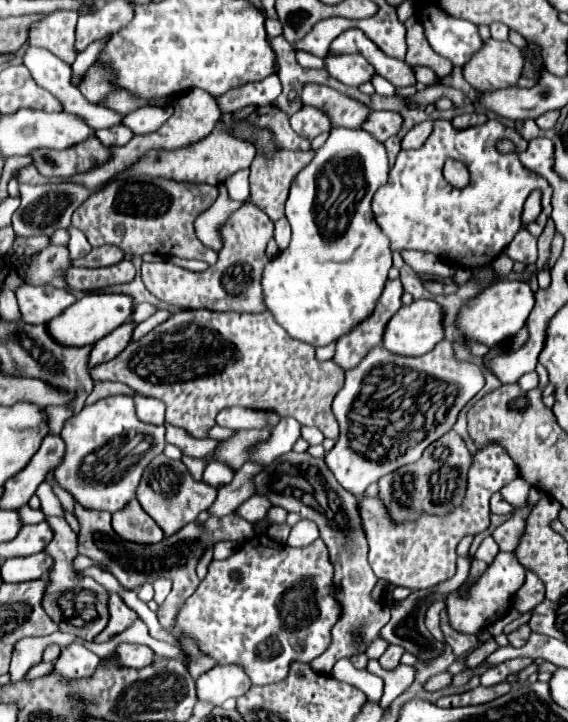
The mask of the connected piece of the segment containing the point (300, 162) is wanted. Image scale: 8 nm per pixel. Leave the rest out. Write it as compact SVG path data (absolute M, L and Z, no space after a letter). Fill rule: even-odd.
M238 122L232 126L232 134L236 138L242 138L246 140L254 140L256 142L256 158L250 166L250 202L256 204L260 210L264 210L268 214L270 220L280 220L284 216L284 202L288 198L288 188L290 188L290 182L292 178L300 172L300 168L304 168L310 158L312 158L312 152L292 152L292 150L286 150L282 146L276 144L274 140L274 134L266 128L256 128L252 126L250 122Z

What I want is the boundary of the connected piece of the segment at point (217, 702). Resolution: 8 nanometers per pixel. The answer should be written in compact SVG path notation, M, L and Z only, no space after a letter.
M214 666L196 680L198 700L212 706L222 706L228 698L240 698L250 686L250 678L240 666Z

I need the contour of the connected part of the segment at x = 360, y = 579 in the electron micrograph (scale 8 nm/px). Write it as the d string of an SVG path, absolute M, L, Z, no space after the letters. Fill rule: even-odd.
M288 454L276 458L260 474L252 478L258 496L266 496L272 506L280 506L286 512L298 512L300 516L316 522L320 538L330 550L330 560L334 564L334 586L336 598L342 602L342 618L332 628L332 644L324 654L310 662L312 670L318 674L328 674L340 658L356 654L356 650L366 652L368 644L378 636L382 626L390 620L386 604L376 604L370 598L370 590L376 584L376 576L366 560L368 544L360 526L360 516L356 508L356 496L344 490L322 458L312 458L310 454Z

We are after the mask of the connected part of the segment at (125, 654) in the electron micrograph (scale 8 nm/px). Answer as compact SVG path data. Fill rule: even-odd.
M118 644L116 652L120 656L120 662L130 668L144 668L144 666L152 664L156 658L154 650L148 646L142 646L142 644Z

